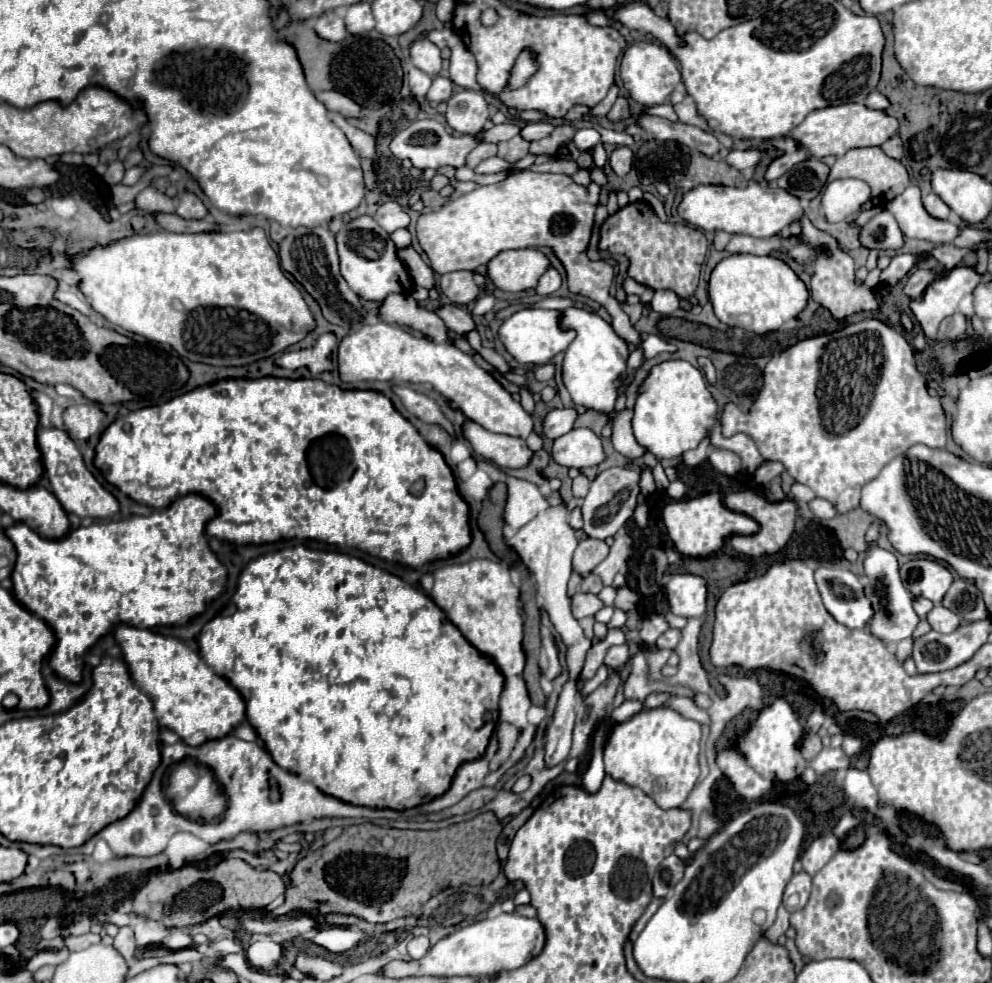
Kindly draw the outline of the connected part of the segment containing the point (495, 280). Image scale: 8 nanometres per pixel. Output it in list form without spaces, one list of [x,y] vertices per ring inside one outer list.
[[[509,249],[487,263],[487,275],[497,289],[517,293],[533,289],[547,267],[549,259],[537,249]]]

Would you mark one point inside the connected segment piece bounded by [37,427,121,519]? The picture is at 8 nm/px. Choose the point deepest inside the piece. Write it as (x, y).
(79, 492)

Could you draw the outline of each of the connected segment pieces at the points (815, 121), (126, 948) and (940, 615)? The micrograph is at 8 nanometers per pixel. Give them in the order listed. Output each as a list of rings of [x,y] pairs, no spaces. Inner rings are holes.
[[[845,103],[837,107],[825,107],[817,109],[807,115],[807,119],[791,131],[791,139],[795,139],[799,145],[807,147],[809,153],[817,159],[825,155],[841,157],[841,153],[847,153],[849,149],[855,149],[857,145],[883,145],[889,137],[899,133],[899,121],[885,113],[865,107],[863,103]]]
[[[121,927],[117,937],[115,937],[113,947],[123,955],[123,959],[127,963],[131,963],[137,955],[137,943],[135,943],[135,937],[133,937],[133,929],[131,927]]]
[[[935,605],[933,611],[927,615],[927,621],[931,623],[933,631],[939,633],[953,633],[961,625],[961,617],[957,617],[957,613],[949,611],[943,605]]]

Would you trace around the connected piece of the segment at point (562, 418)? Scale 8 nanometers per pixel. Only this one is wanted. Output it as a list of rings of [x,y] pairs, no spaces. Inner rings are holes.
[[[553,409],[545,419],[543,419],[543,429],[545,435],[551,439],[557,439],[573,429],[573,423],[577,421],[577,411],[575,409]]]

